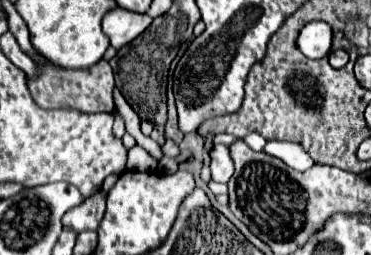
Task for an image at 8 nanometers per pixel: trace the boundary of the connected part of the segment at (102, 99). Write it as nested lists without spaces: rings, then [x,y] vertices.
[[[100,60],[98,64],[94,64],[92,68],[86,68],[86,70],[64,70],[50,62],[34,62],[34,64],[36,64],[38,72],[42,72],[42,76],[34,76],[34,80],[28,78],[28,90],[40,108],[72,108],[72,110],[80,110],[80,112],[112,112],[114,110],[114,102],[112,102],[114,74],[106,60]]]

